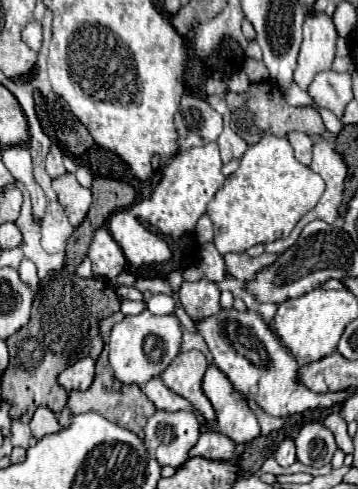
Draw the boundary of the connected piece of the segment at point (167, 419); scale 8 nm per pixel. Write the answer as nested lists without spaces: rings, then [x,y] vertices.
[[[157,411],[145,425],[143,445],[161,467],[179,467],[187,461],[187,453],[197,439],[199,421],[193,413]]]

